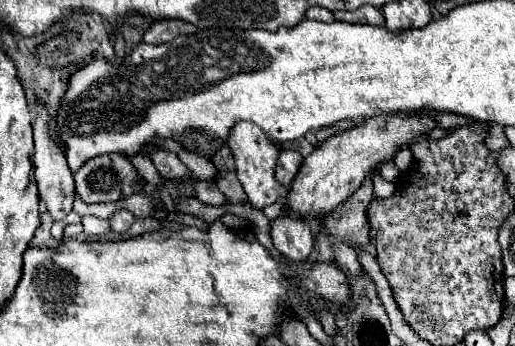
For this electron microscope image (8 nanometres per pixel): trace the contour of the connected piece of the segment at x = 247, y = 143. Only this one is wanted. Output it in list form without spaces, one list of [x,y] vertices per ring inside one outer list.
[[[238,123],[232,131],[234,133],[230,133],[228,145],[230,145],[230,149],[234,153],[234,159],[236,159],[236,175],[238,175],[238,181],[242,183],[244,193],[246,193],[250,205],[256,207],[256,209],[264,209],[266,205],[272,205],[276,201],[284,201],[286,195],[288,195],[288,191],[274,177],[278,149],[266,139],[266,135],[262,133],[262,129],[258,129],[258,125]]]

